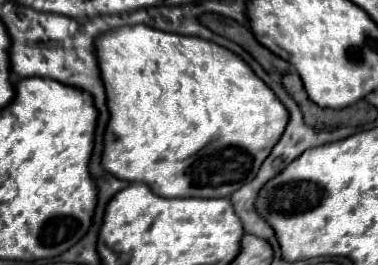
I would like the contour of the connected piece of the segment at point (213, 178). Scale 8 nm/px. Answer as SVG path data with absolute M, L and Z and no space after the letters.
M135 24L101 34L95 40L95 56L109 106L101 166L119 180L147 184L157 196L231 196L255 178L265 154L285 130L285 108L277 96L237 54L215 42Z

